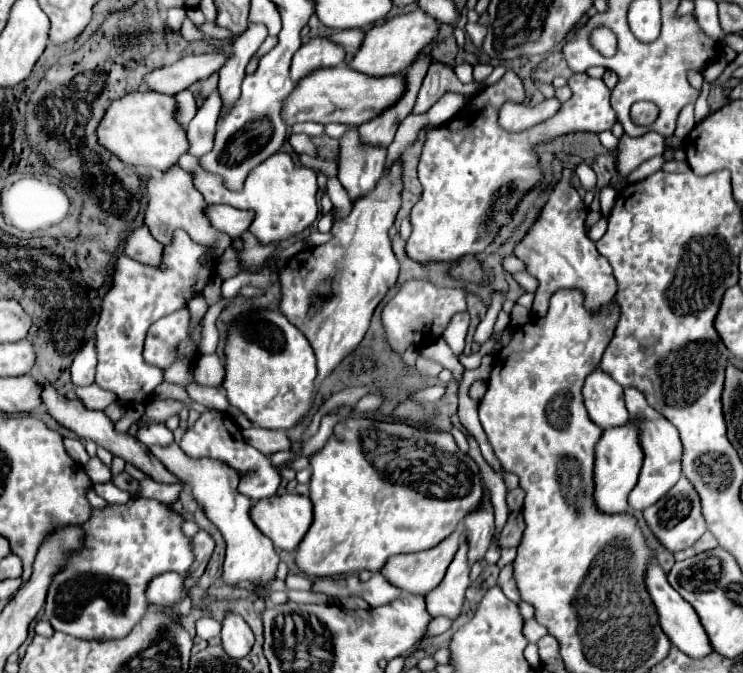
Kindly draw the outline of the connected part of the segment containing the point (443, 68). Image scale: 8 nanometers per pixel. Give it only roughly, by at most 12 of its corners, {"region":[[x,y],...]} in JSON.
{"region":[[432,62],[412,114],[426,114],[444,94],[475,94],[495,84],[497,66],[482,83],[464,84],[454,68]]}

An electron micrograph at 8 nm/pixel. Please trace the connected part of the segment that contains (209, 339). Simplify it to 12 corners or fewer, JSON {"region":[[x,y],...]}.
{"region":[[224,300],[210,306],[203,316],[198,351],[205,355],[216,350],[219,332],[215,322]]}

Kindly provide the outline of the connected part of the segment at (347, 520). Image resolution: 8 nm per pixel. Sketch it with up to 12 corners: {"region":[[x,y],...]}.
{"region":[[350,416],[312,456],[312,578],[430,550],[484,502],[446,430]]}

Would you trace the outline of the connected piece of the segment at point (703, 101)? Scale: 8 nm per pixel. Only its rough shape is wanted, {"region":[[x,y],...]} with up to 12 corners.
{"region":[[704,80],[701,94],[695,102],[695,122],[710,115],[707,98],[710,92]]}

